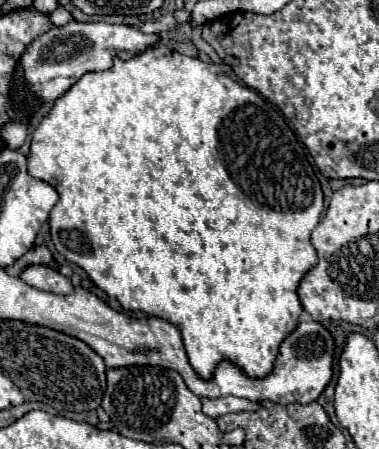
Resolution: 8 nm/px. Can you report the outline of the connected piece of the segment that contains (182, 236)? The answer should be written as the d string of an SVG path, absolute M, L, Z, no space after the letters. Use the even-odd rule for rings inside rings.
M159 41L131 59L113 57L111 69L85 73L69 91L65 91L31 135L27 171L31 177L53 185L59 193L59 201L49 215L51 241L55 249L69 263L79 265L89 279L109 297L115 297L123 309L143 311L173 323L183 335L189 363L199 377L209 379L221 359L233 361L249 377L265 377L271 373L281 341L295 329L297 317L303 311L297 297L297 285L317 263L317 253L309 237L323 211L323 193L307 159L305 147L297 141L281 111L277 111L257 91L233 81L223 73L221 65L181 55Z

